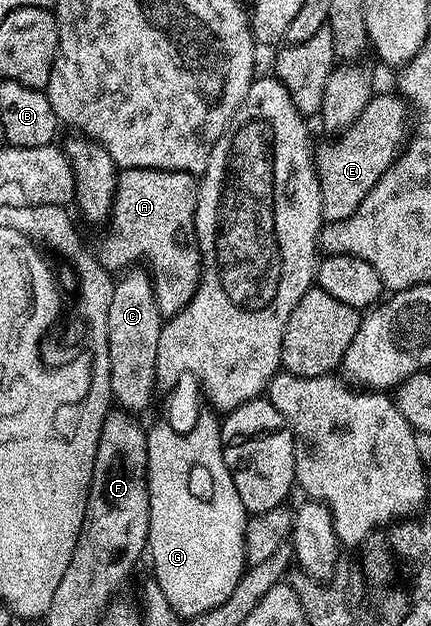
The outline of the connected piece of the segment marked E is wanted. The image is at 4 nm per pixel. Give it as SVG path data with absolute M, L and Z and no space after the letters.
M373 94L372 100L366 105L364 112L348 128L341 143L324 143L315 148L316 175L320 178L322 193L322 213L328 223L337 223L358 205L362 199L390 169L390 165L404 149L406 136L410 131L410 107L399 94Z

